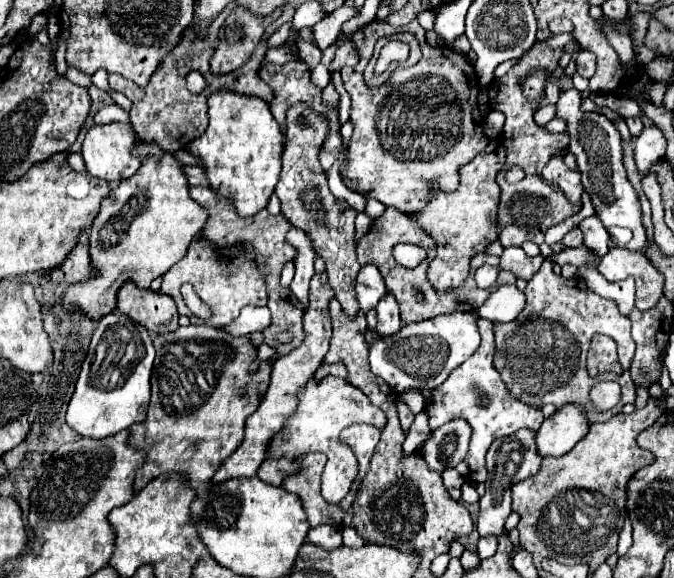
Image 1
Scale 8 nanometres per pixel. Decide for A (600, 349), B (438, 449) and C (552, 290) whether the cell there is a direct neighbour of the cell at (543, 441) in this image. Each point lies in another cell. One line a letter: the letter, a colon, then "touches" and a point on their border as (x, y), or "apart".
A: apart
B: apart
C: touches (580, 408)

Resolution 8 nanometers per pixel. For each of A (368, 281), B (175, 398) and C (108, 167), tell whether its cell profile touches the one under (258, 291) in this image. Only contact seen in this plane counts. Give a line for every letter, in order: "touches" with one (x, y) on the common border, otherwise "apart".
A: apart
B: touches (209, 325)
C: apart

